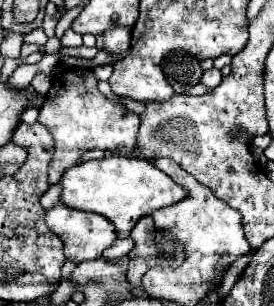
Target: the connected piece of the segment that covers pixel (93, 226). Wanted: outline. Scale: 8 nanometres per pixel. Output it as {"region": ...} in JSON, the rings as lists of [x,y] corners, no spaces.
{"region":[[[56,205],[50,211],[46,211],[46,223],[64,241],[64,253],[74,263],[82,263],[82,261],[90,261],[90,259],[102,257],[102,251],[106,247],[110,247],[112,241],[116,239],[114,227],[112,227],[112,223],[106,217],[100,217],[96,213],[76,211],[76,209],[64,207],[64,205]]]}

